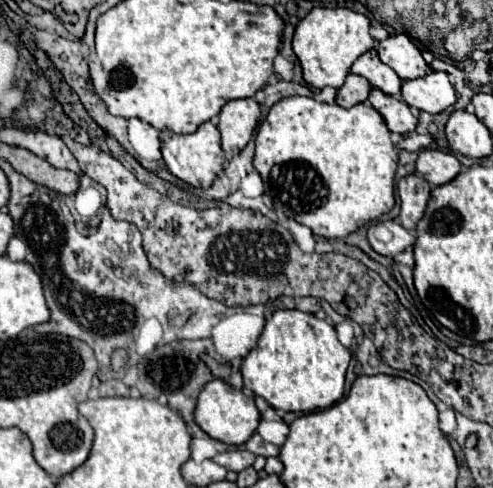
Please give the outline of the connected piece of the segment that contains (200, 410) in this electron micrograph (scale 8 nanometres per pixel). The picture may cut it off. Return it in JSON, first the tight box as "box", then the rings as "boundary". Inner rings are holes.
{"box":[196,378,260,446],"boundary":[[[214,378],[210,384],[206,384],[206,388],[200,392],[198,396],[198,404],[196,404],[196,424],[214,440],[220,440],[224,444],[232,444],[232,446],[240,446],[244,444],[258,428],[260,424],[260,412],[254,404],[252,396],[246,396],[244,392],[232,388],[230,384],[226,384],[220,378]]]}

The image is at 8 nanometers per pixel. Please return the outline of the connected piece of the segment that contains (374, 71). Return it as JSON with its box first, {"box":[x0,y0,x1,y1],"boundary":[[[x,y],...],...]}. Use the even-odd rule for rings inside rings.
{"box":[352,52,402,96],"boundary":[[[374,52],[362,54],[352,64],[352,72],[366,78],[374,88],[378,88],[390,96],[400,96],[402,80],[398,78],[398,74],[390,66],[382,64],[382,60]]]}

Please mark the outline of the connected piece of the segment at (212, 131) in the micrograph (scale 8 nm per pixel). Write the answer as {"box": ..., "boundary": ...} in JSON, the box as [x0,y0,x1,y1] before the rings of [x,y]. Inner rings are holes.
{"box":[160,122,226,188],"boundary":[[[204,122],[194,134],[186,134],[186,136],[174,134],[170,130],[162,130],[160,142],[162,142],[162,158],[166,168],[176,178],[180,178],[182,182],[194,188],[210,188],[226,162],[226,154],[220,146],[220,132],[212,122]]]}

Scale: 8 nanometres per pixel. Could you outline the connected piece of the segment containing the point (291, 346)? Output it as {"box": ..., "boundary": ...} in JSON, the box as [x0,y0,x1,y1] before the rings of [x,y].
{"box":[242,310,352,412],"boundary":[[[276,310],[268,318],[256,348],[252,348],[242,362],[244,388],[250,388],[256,396],[266,398],[272,408],[284,412],[312,412],[330,408],[344,394],[344,374],[350,358],[352,352],[340,344],[334,326],[328,320],[318,320],[314,314],[306,314],[300,310]]]}

